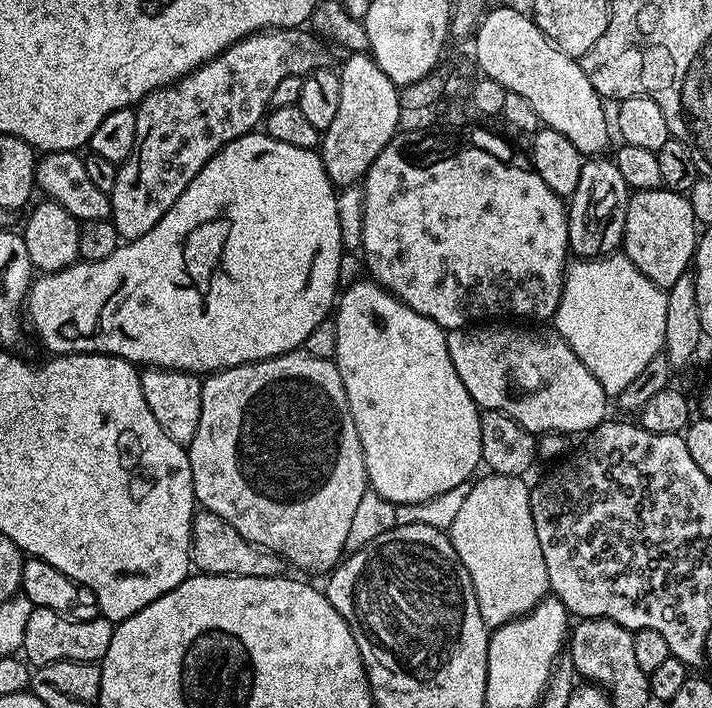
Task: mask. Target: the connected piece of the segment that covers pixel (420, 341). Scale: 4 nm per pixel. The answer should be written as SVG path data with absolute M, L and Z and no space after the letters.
M363 279L354 281L345 292L343 289L339 293L338 303L334 308L334 319L338 330L336 368L342 374L342 386L346 390L346 398L352 411L354 426L358 430L371 491L377 492L395 506L424 504L427 500L434 499L435 496L444 496L447 492L454 491L459 484L465 483L464 485L467 485L477 475L476 467L481 467L482 464L480 458L482 454L481 409L474 402L474 398L470 398L466 386L462 386L462 378L458 378L458 370L454 370L454 362L450 362L450 350L448 349L448 337L445 329L435 324L430 318L418 314L410 306L406 306L398 297L387 292L381 284L377 284L375 280Z

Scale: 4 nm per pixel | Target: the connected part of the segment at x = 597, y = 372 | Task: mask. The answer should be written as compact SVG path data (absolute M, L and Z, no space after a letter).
M613 254L610 256L601 256L598 260L581 260L569 263L564 273L564 289L562 290L562 298L558 302L558 310L554 317L554 327L564 341L572 347L574 354L578 354L578 358L586 366L586 370L590 370L590 374L594 374L594 378L598 378L598 382L602 386L602 390L607 392L609 397L619 397L622 390L626 390L626 386L630 386L630 382L634 382L634 378L638 378L638 374L642 374L642 369L646 367L651 360L657 359L661 355L664 346L664 335L666 334L666 298L667 291L658 286L654 286L654 282L650 282L650 278L646 278L646 274L642 274L642 270L638 270L634 266L634 262L630 262L630 258L623 254Z

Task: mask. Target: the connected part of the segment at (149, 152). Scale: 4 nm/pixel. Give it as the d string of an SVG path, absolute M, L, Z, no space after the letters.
M303 27L298 28L274 28L263 32L254 32L250 36L244 36L236 44L232 44L225 52L218 54L210 62L206 62L202 66L198 66L192 72L175 80L173 84L167 84L165 88L159 88L151 92L145 100L140 101L135 109L136 113L136 145L130 154L130 158L126 158L123 164L119 165L116 170L116 181L114 182L114 190L110 194L112 201L111 221L118 230L121 241L137 240L142 238L142 234L146 234L150 230L154 230L154 226L158 226L158 222L162 218L162 214L166 214L166 210L170 210L170 206L174 206L174 202L178 202L178 198L182 198L182 190L186 190L190 186L190 182L194 182L194 178L202 170L202 166L206 166L206 162L210 162L210 158L214 158L214 154L218 154L220 149L230 141L238 139L240 136L246 135L253 131L263 121L266 115L266 109L271 105L274 89L277 88L278 82L282 82L282 78L290 78L291 76L305 77L309 72L316 71L317 68L329 67L328 49L329 45L312 30L306 30Z

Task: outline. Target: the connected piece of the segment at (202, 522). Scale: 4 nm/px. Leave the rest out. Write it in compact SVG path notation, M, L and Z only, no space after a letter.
M203 510L192 517L192 562L197 573L210 576L270 578L281 575L286 568L286 561L277 552L242 538L230 522L218 518L218 514Z

